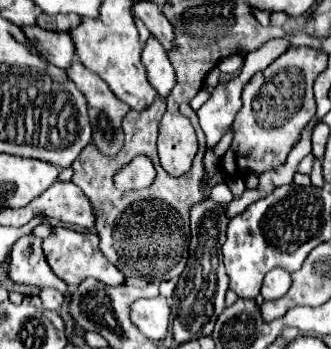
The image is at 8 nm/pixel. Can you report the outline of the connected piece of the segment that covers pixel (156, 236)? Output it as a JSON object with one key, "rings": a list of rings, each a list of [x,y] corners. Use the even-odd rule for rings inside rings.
{"rings":[[[156,99],[148,109],[140,113],[128,111],[122,121],[122,129],[126,137],[124,147],[116,155],[106,155],[100,149],[96,149],[96,145],[88,143],[82,149],[80,157],[72,163],[72,169],[74,169],[72,181],[88,195],[88,199],[96,209],[96,215],[100,217],[96,229],[100,237],[100,249],[106,253],[106,259],[114,267],[118,267],[122,273],[126,273],[126,277],[138,277],[148,283],[162,283],[168,279],[176,279],[184,271],[188,261],[188,245],[190,245],[188,217],[190,217],[192,205],[196,205],[202,199],[198,185],[204,175],[202,157],[206,151],[206,139],[204,139],[204,131],[198,125],[196,111],[188,103],[180,105],[180,113],[186,115],[194,125],[198,133],[198,143],[200,143],[192,169],[182,177],[170,177],[158,161],[156,139],[158,139],[158,123],[164,111],[166,111],[166,101],[160,101],[160,99]],[[138,153],[146,153],[152,157],[152,163],[158,171],[154,183],[142,191],[122,193],[118,189],[110,189],[110,177],[114,175],[114,171],[120,165],[128,163]]]}

